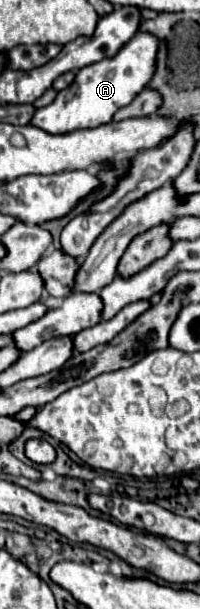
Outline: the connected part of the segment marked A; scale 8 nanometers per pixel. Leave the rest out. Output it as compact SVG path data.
M136 33L114 57L102 59L94 65L82 67L76 73L76 79L66 89L58 91L56 99L38 109L34 117L30 119L30 125L40 127L48 133L62 135L76 129L90 129L112 121L112 115L128 105L152 79L154 67L156 67L156 49L158 39L150 33Z

